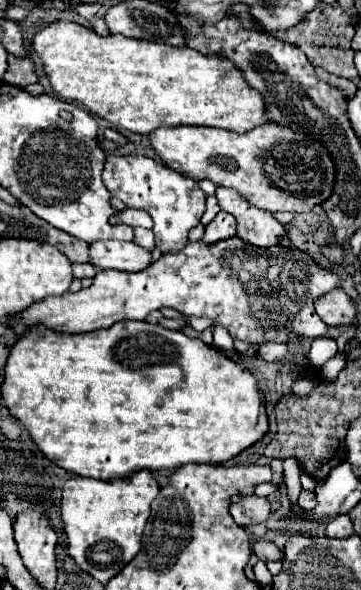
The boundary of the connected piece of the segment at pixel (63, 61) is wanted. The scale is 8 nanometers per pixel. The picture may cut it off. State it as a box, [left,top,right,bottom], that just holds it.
[33,21,267,135]

